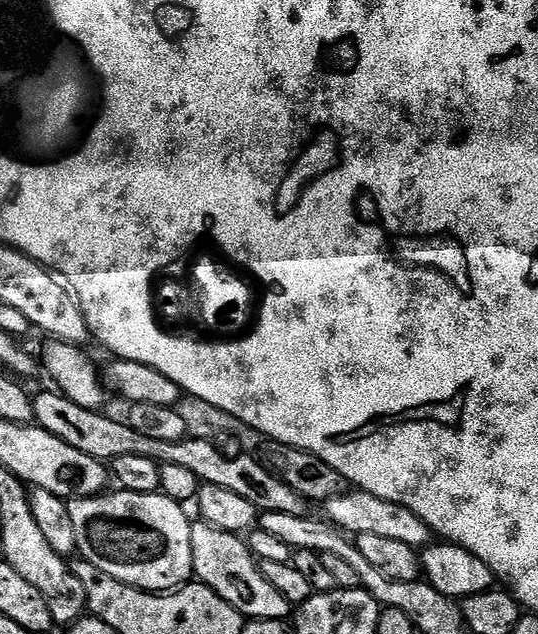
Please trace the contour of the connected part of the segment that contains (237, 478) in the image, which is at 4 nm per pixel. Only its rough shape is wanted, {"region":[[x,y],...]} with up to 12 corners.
{"region":[[58,390],[34,396],[35,423],[89,457],[181,465],[260,512],[305,500],[251,453],[137,433]]}

